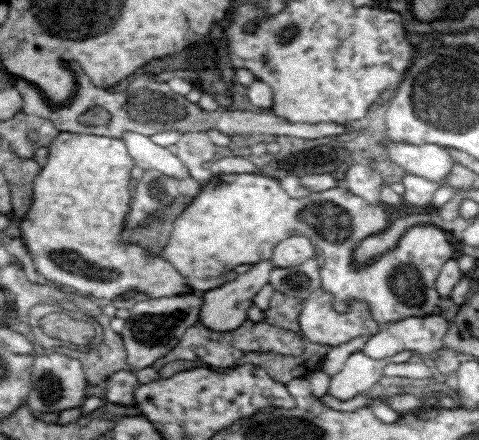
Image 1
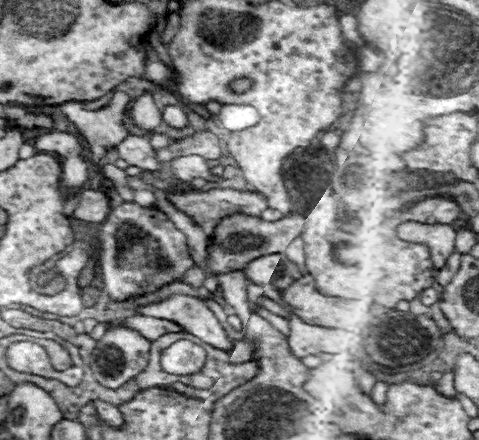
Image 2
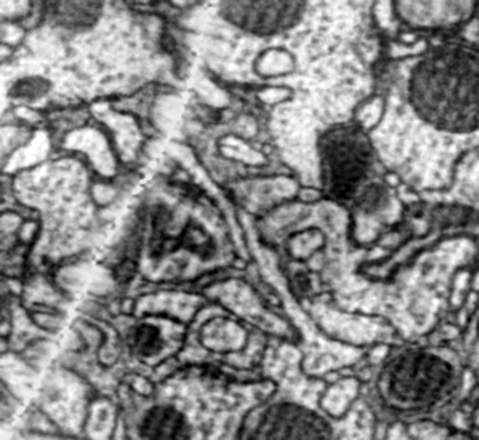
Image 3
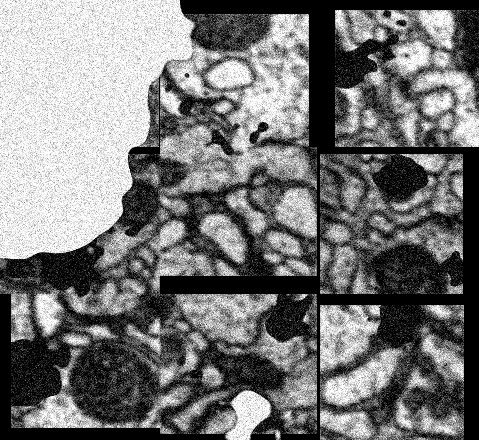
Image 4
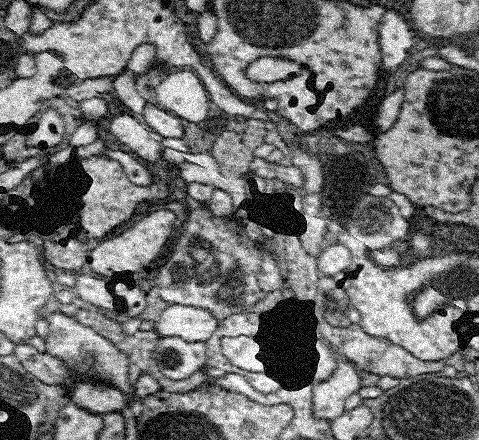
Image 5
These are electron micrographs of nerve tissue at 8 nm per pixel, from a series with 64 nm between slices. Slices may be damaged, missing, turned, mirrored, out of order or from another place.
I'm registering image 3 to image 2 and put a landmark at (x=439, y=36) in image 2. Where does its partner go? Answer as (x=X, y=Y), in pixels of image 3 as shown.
(x=459, y=70)

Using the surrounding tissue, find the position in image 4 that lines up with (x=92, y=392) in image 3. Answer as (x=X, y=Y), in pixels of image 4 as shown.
(x=338, y=234)

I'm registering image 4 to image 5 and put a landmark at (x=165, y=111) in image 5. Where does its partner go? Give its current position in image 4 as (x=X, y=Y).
(x=280, y=229)

